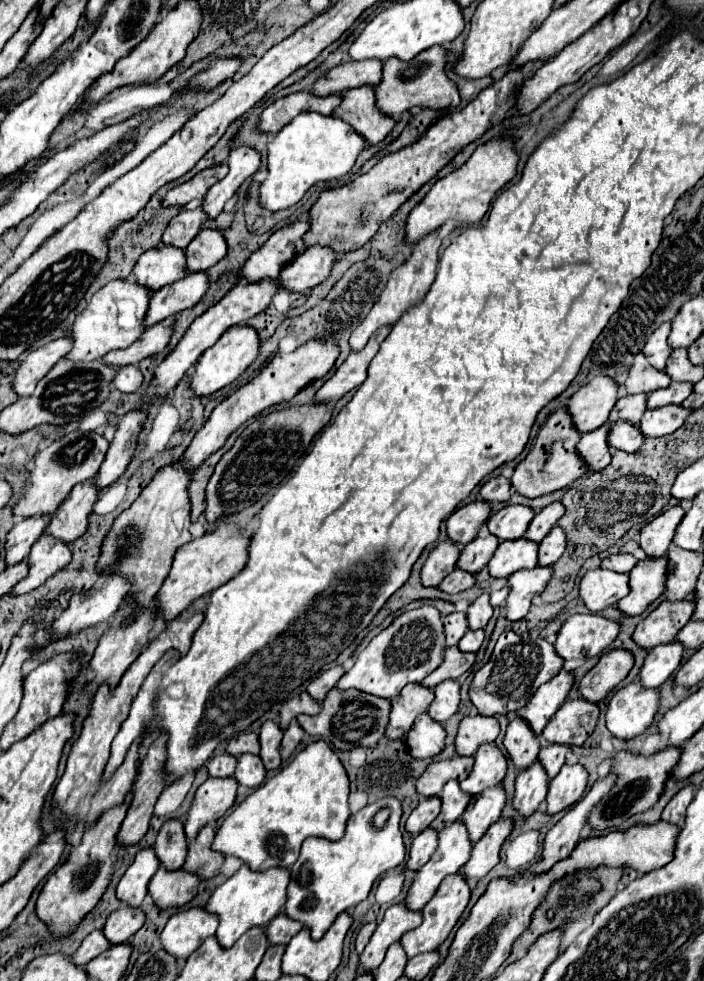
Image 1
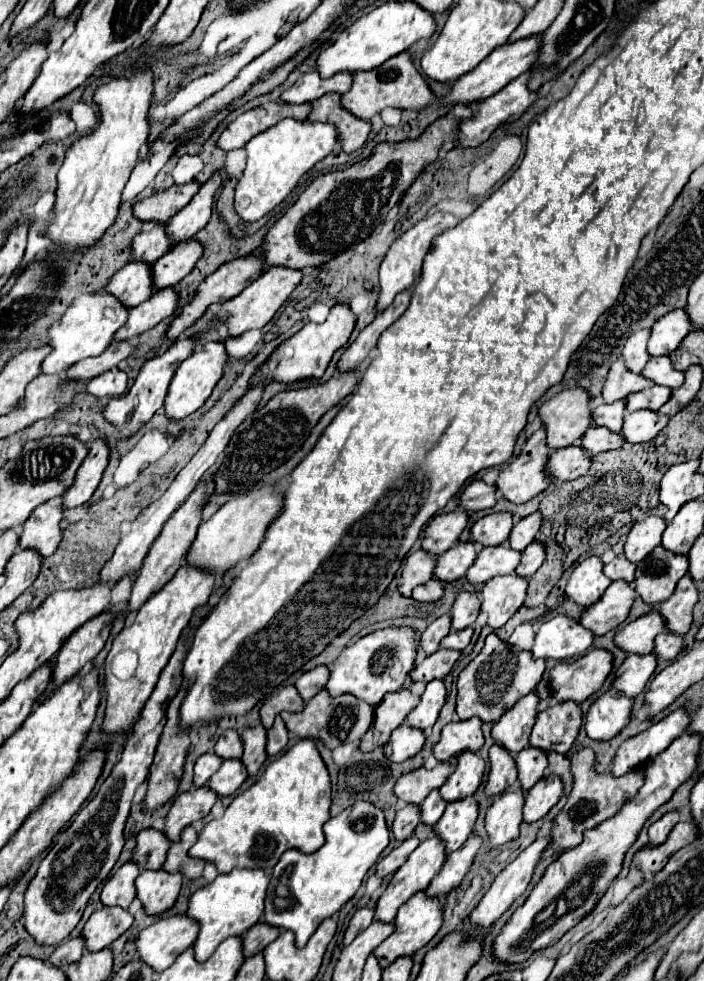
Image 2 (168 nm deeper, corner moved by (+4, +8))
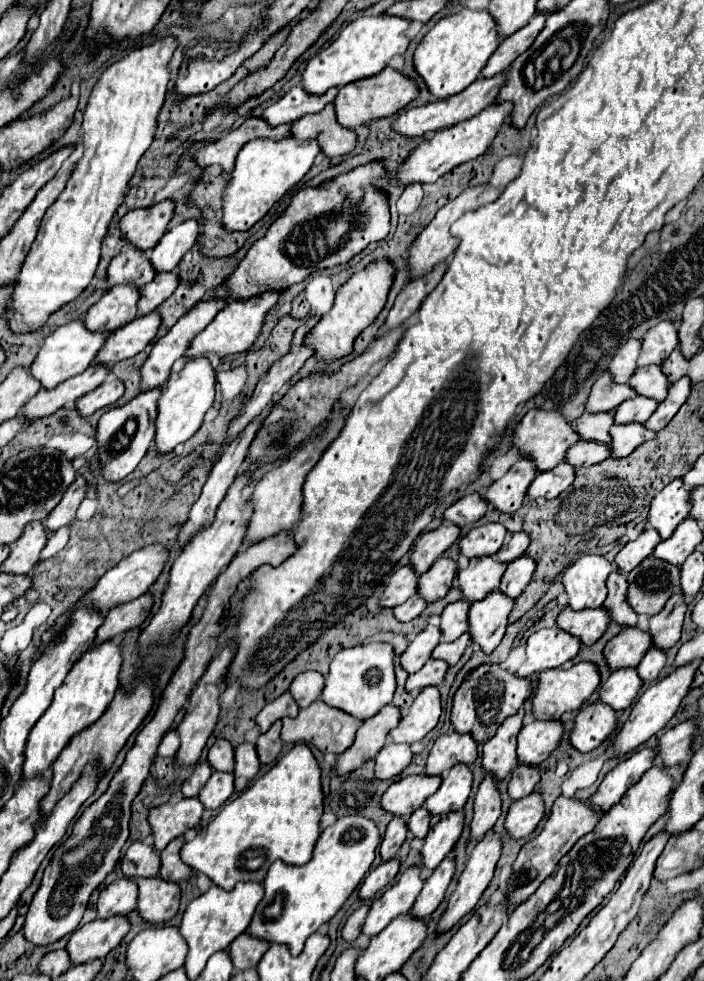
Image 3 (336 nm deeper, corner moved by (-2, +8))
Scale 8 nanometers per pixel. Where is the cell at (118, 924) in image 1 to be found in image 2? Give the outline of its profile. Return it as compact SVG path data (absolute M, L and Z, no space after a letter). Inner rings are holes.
M106 906L90 916L82 936L86 938L88 950L102 950L120 938L134 922L134 916L120 906Z

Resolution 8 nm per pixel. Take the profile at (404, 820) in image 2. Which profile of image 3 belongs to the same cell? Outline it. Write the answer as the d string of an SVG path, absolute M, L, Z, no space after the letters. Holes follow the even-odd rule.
M398 816L392 818L392 822L388 824L386 828L386 834L380 842L380 856L382 856L382 862L386 860L392 860L396 854L398 854L398 848L402 846L404 838L406 838L406 820L398 820Z

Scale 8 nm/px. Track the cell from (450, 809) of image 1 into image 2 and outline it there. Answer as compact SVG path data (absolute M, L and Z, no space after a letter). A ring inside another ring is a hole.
M432 790L426 800L420 804L420 812L422 812L422 822L424 824L436 824L440 820L440 816L444 814L444 808L446 808L446 800L440 796L438 790Z

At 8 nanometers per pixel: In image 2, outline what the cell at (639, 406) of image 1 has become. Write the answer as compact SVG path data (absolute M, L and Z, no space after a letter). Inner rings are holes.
M616 400L612 404L598 404L592 412L594 424L598 426L606 426L612 432L620 432L622 424L624 424L624 412L626 412L626 404L624 400Z

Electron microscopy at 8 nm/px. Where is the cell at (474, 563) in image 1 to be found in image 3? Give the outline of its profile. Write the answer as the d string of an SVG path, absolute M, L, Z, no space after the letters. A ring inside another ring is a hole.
M438 558L428 572L424 572L418 578L418 594L424 602L436 602L444 598L452 586L452 580L456 576L456 564L454 560Z

